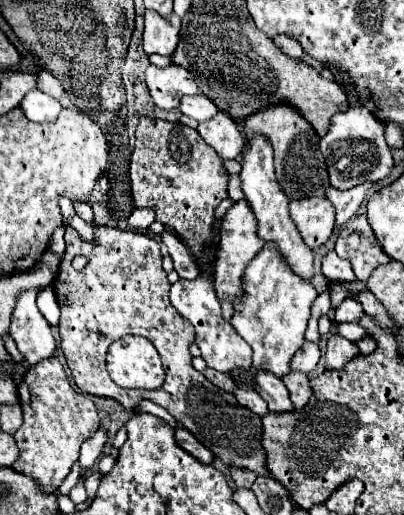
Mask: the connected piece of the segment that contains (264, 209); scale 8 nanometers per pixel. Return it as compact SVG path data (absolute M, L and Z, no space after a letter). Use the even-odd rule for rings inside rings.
M254 137L250 141L250 149L244 155L244 165L240 171L242 177L242 189L246 195L248 205L252 207L256 221L258 221L258 237L266 243L274 243L278 253L284 257L286 265L296 273L300 279L310 281L314 277L312 267L312 251L304 247L304 241L300 239L300 233L296 233L296 227L288 215L288 197L280 191L280 185L276 183L274 175L274 163L272 163L272 145L264 137Z

